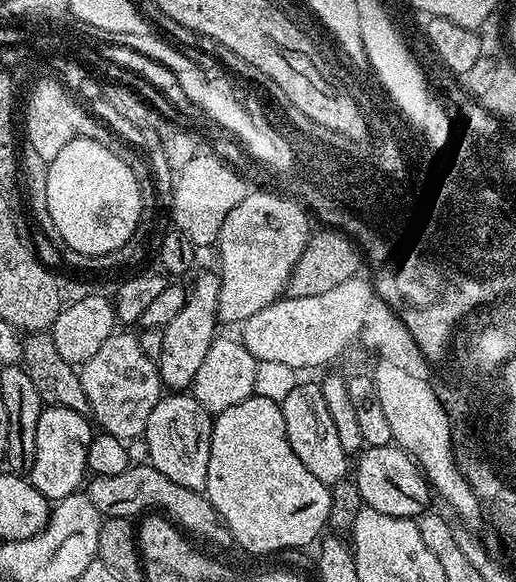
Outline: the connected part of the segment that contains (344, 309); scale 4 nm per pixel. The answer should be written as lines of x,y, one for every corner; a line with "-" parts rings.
362,276
343,281
321,295
290,298
281,296
262,312
254,312
242,323
242,341
257,363
286,364
297,372
316,368
336,359
360,338
368,300
375,294
369,279

